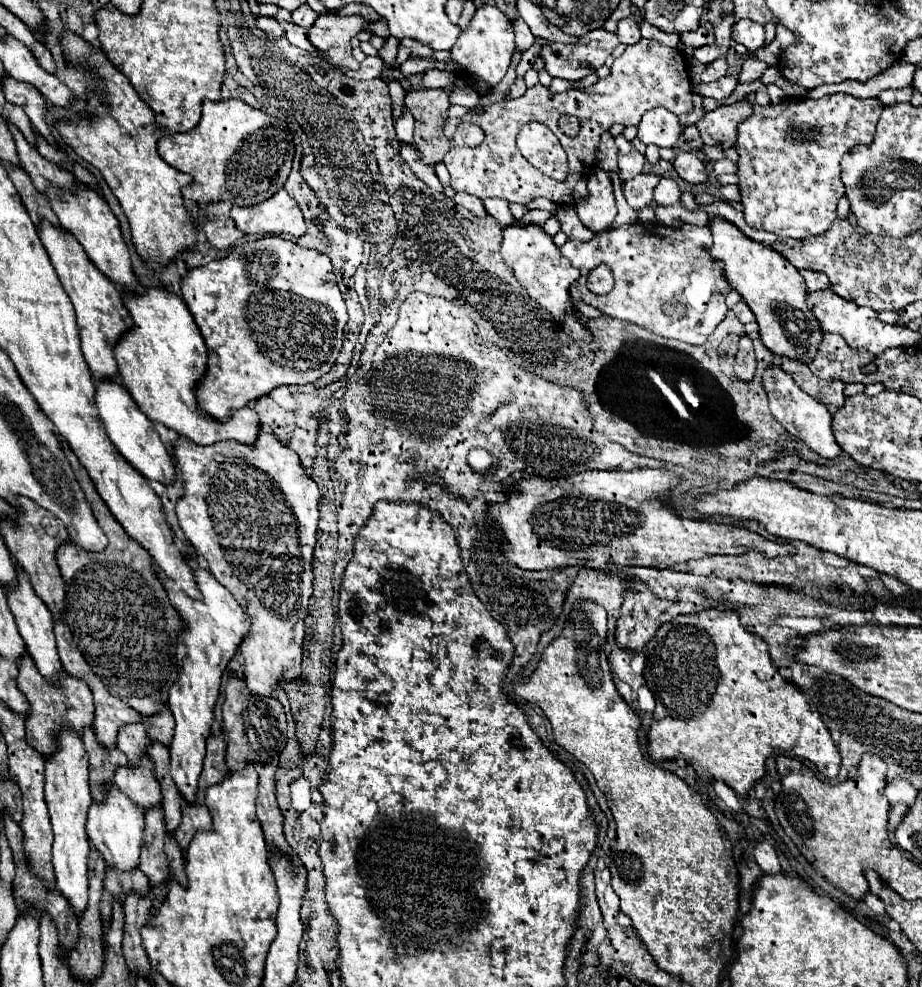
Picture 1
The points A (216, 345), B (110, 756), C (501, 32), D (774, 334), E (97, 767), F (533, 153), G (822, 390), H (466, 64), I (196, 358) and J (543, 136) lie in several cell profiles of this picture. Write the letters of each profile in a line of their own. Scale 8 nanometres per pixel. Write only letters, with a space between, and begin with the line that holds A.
A
B E
C H
D
F J
G
I

